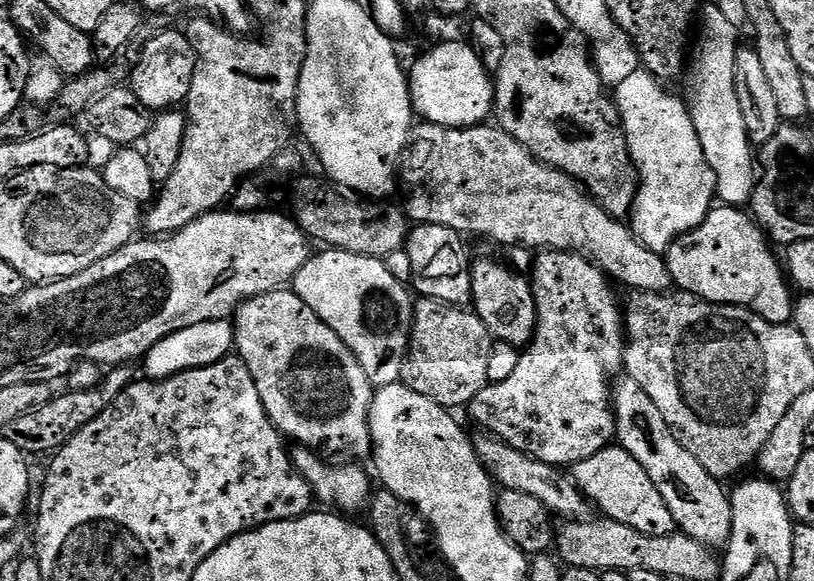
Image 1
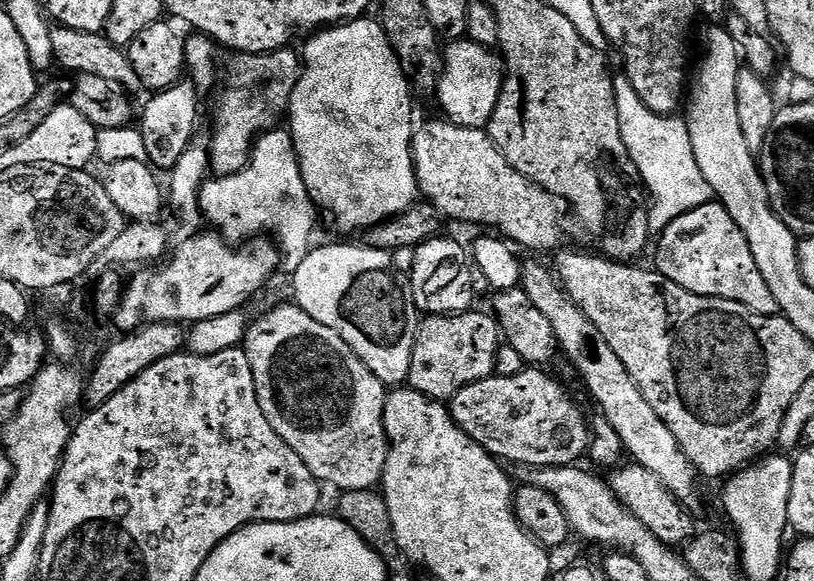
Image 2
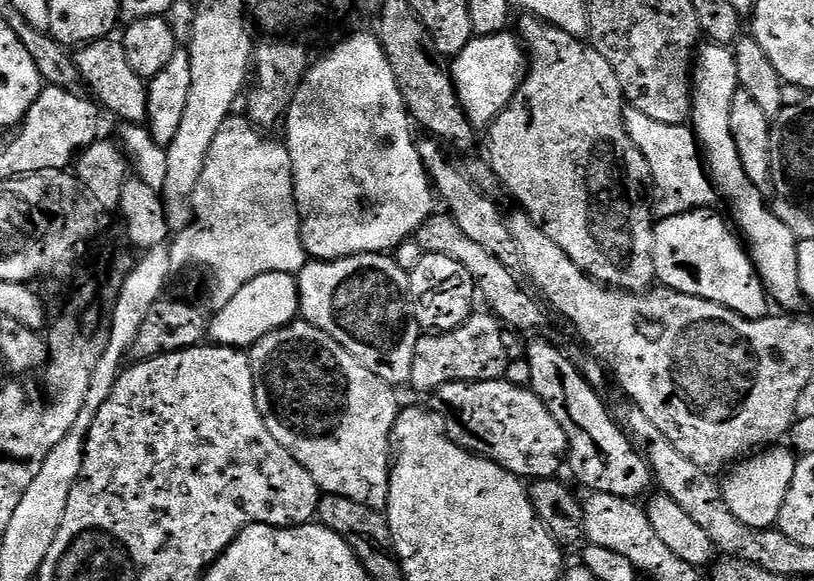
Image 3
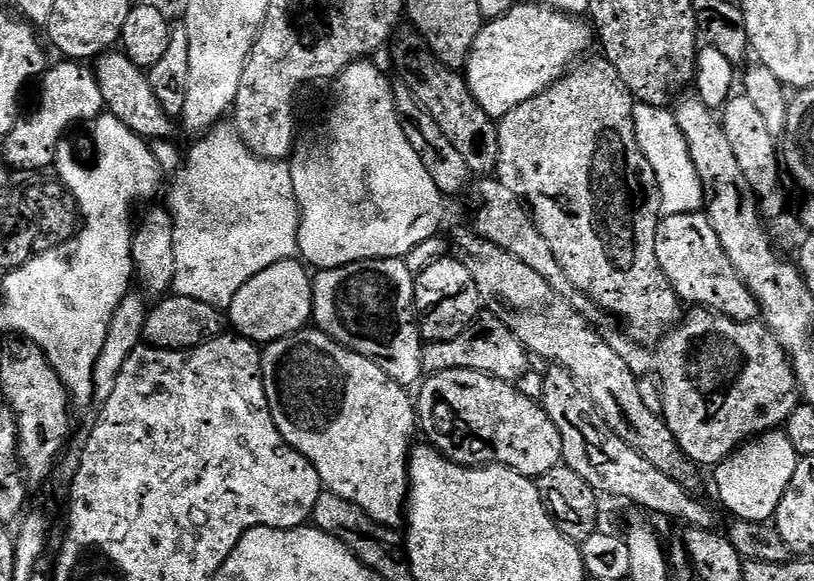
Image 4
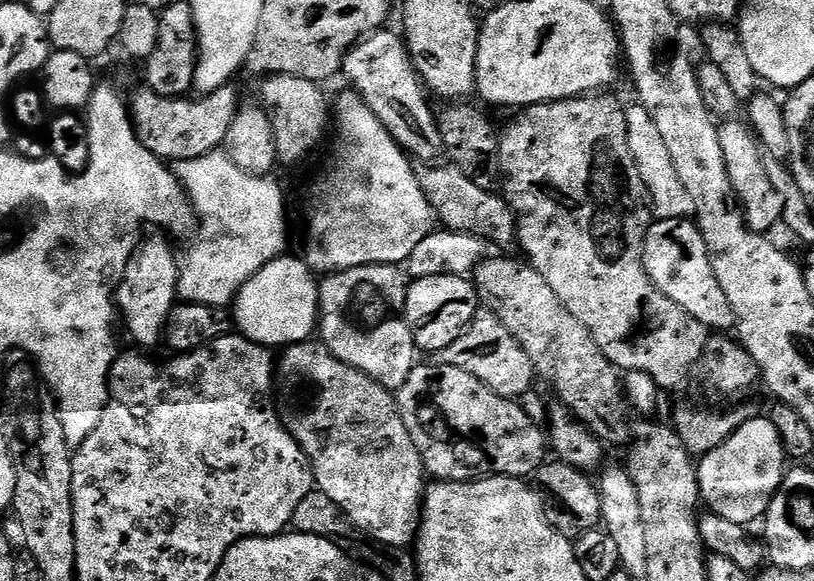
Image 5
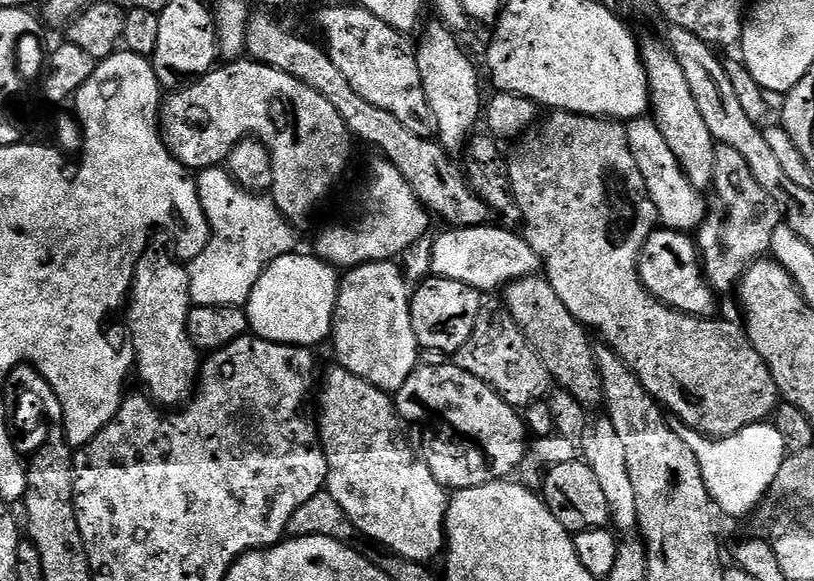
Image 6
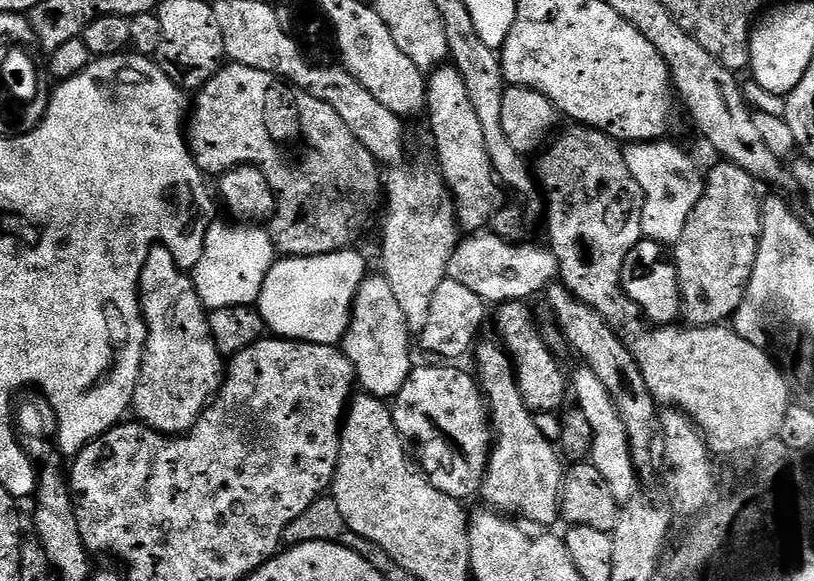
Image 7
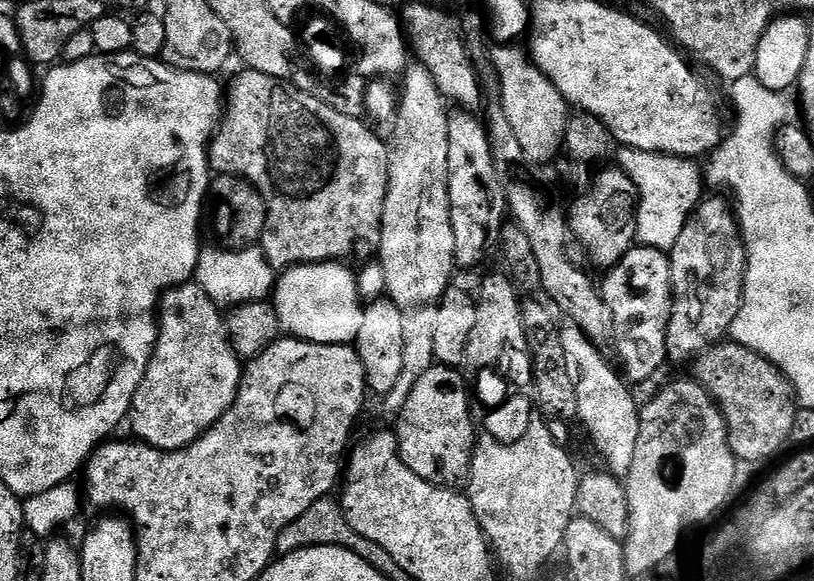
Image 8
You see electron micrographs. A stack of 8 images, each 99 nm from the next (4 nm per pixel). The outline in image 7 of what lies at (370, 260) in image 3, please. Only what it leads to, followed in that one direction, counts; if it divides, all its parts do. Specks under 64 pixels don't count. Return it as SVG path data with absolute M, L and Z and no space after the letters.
M383 274L365 276L364 281L360 283L356 301L352 303L352 321L349 322L342 341L342 351L354 366L359 387L369 396L396 397L414 367L412 344L414 348L414 340L410 335L406 318L402 314L402 306L398 306L398 298L394 298L394 286L390 286L390 282Z

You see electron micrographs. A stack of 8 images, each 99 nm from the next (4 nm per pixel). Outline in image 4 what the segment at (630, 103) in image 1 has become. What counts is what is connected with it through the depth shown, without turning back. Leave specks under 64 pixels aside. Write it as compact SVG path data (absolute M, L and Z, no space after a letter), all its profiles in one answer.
M639 102L632 105L632 121L638 146L644 155L645 165L656 175L656 188L660 191L660 208L664 216L696 214L701 211L704 200L700 183L686 140L676 124L675 113L667 107L659 108Z

